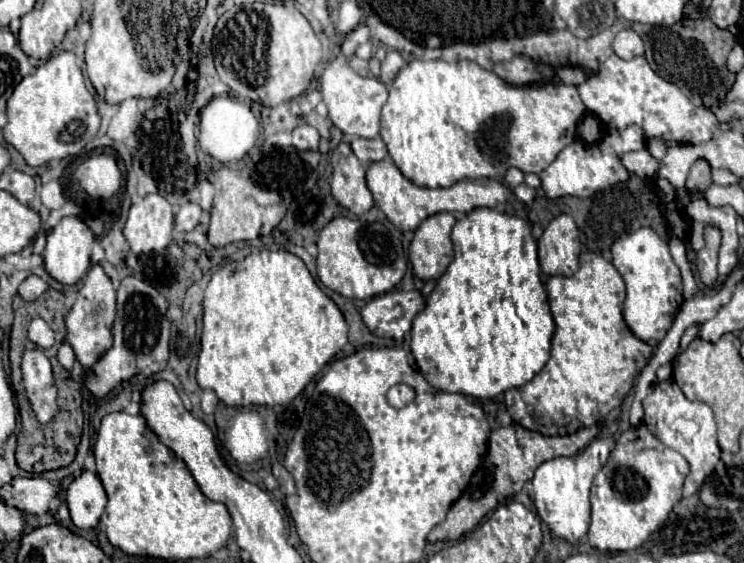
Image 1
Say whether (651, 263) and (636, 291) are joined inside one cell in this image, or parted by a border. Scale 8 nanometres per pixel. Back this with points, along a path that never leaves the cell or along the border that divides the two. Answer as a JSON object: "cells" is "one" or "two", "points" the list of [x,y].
{"cells":"one","points":[[643,277]]}

